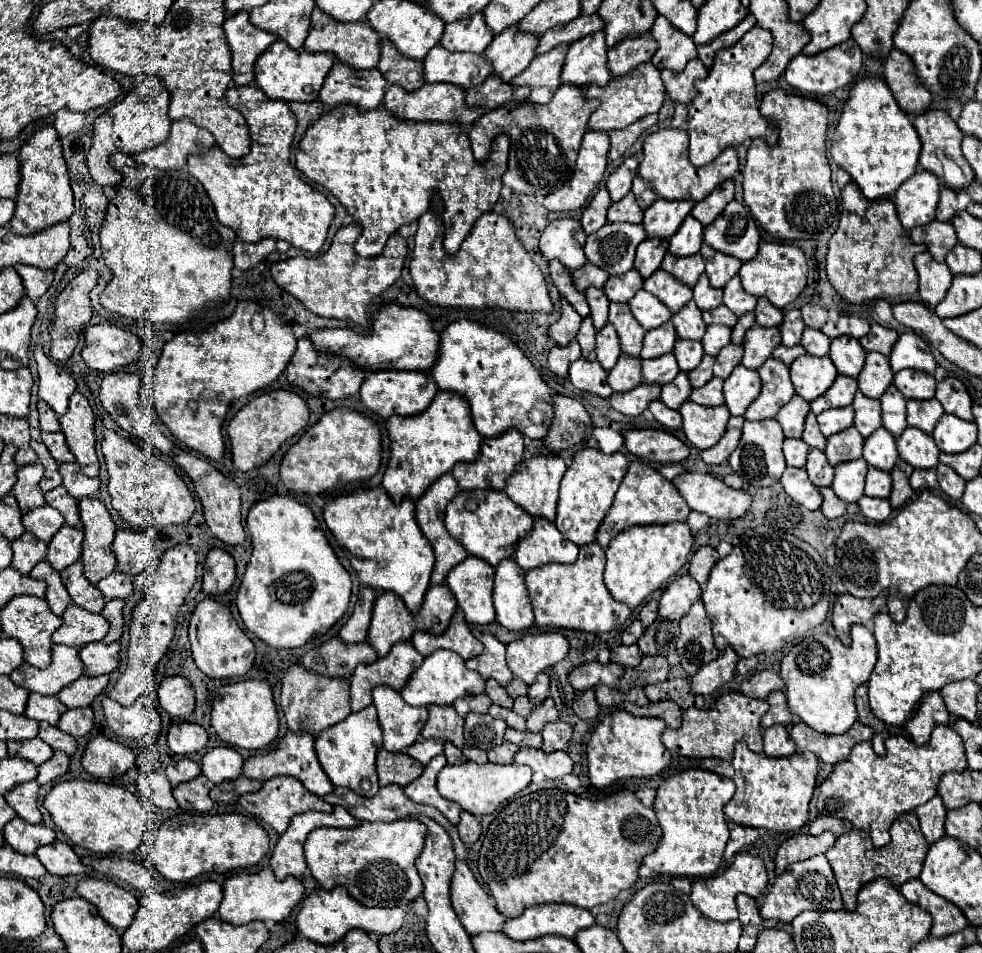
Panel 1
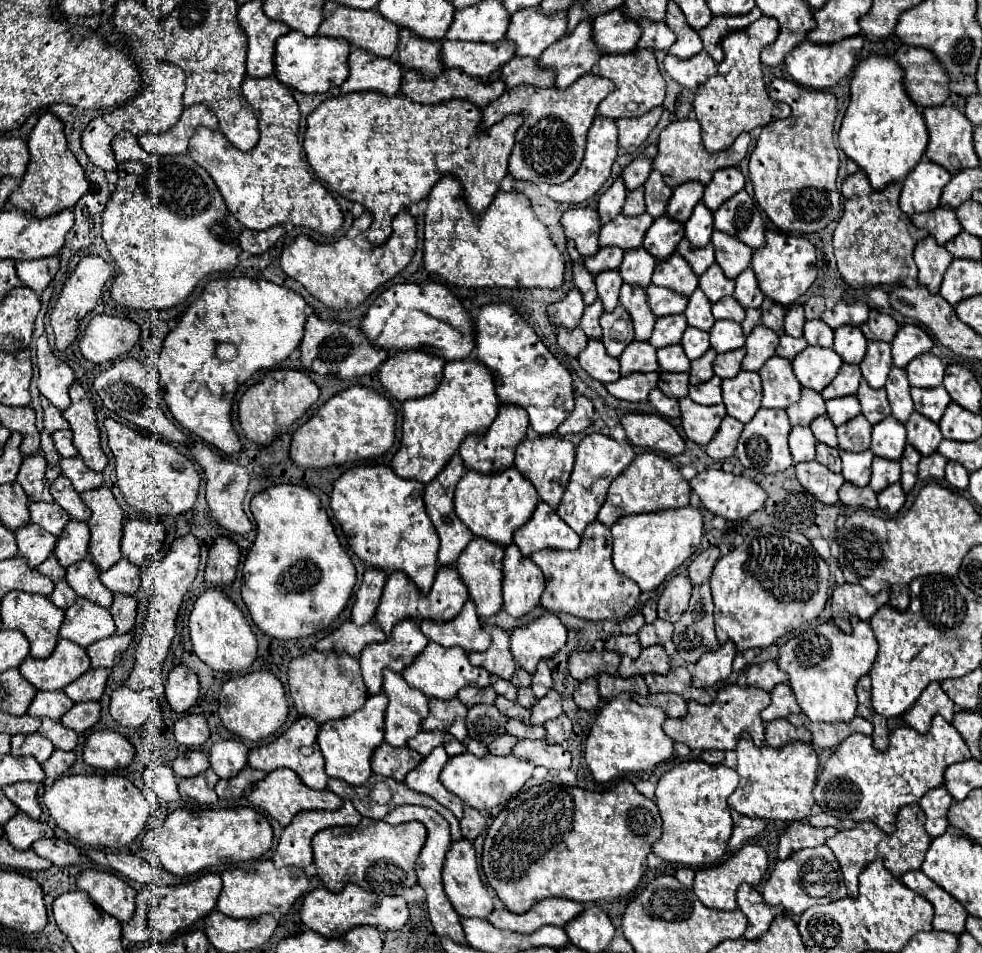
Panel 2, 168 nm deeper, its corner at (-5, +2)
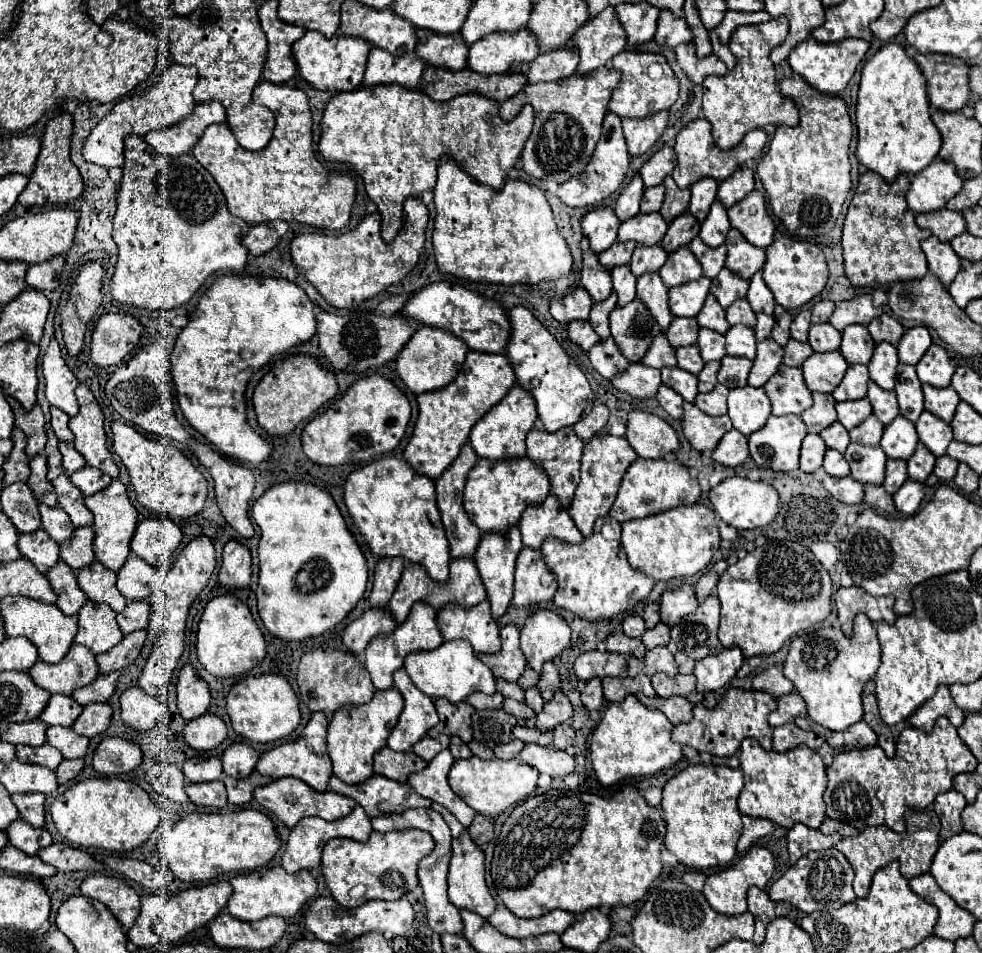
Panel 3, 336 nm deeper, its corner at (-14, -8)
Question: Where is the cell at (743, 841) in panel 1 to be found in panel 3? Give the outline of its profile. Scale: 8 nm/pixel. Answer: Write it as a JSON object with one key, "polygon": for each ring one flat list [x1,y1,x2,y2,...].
{"polygon":[[743,816,743,832,741,832,741,838,737,842,737,852,745,854,753,846,755,840,767,836,771,830,773,830,773,822,761,820,761,818]]}

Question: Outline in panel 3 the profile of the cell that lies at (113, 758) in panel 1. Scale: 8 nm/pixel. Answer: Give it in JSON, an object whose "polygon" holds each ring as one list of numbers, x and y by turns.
{"polygon":[[105,738,93,754,93,768,103,776,129,774,141,764,141,748,123,738]]}

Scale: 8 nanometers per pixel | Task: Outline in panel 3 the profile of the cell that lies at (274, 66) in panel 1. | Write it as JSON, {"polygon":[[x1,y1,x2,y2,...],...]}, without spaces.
{"polygon":[[309,30,301,40,293,44,293,58,301,78,311,88,321,92,351,92,361,86,369,50,371,48,367,48,363,40,343,40,343,36,333,36,329,40,323,34]]}

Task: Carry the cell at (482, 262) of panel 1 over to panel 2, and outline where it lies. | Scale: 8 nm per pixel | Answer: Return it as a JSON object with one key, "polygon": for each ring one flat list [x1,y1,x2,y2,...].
{"polygon":[[444,174,434,188,428,194,428,208,426,208,426,226,424,226,424,268,430,274,436,274,440,280,454,284,454,286,466,286,466,288,486,288,486,286,500,286,500,288,532,288,532,286,544,286,544,288,556,288,562,284,564,276,564,256,554,246,550,232,546,226,536,218,530,200,520,192,504,192,498,190,490,206,484,214,474,214,466,200,464,200,462,184,450,176]]}

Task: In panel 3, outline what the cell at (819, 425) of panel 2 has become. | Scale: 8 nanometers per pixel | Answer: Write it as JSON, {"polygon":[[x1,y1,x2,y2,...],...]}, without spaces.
{"polygon":[[833,422,833,424,831,424,827,430,823,430,819,436,825,440,827,448,833,448,833,450,845,454,847,446,849,446,849,432,841,426,841,422]]}

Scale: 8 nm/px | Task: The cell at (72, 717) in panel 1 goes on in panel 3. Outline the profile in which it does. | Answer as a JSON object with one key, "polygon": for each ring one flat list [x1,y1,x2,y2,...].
{"polygon":[[87,704,81,716,75,720,73,730,81,736,93,738,105,732,111,724,111,706,109,704]]}

